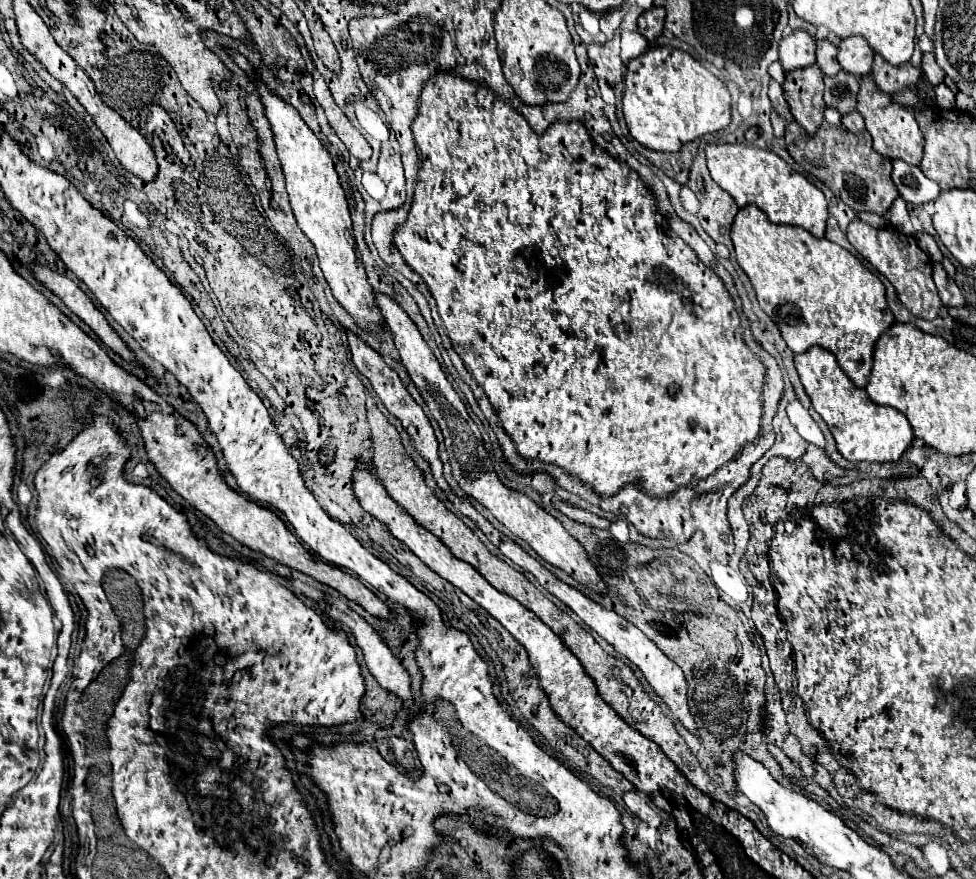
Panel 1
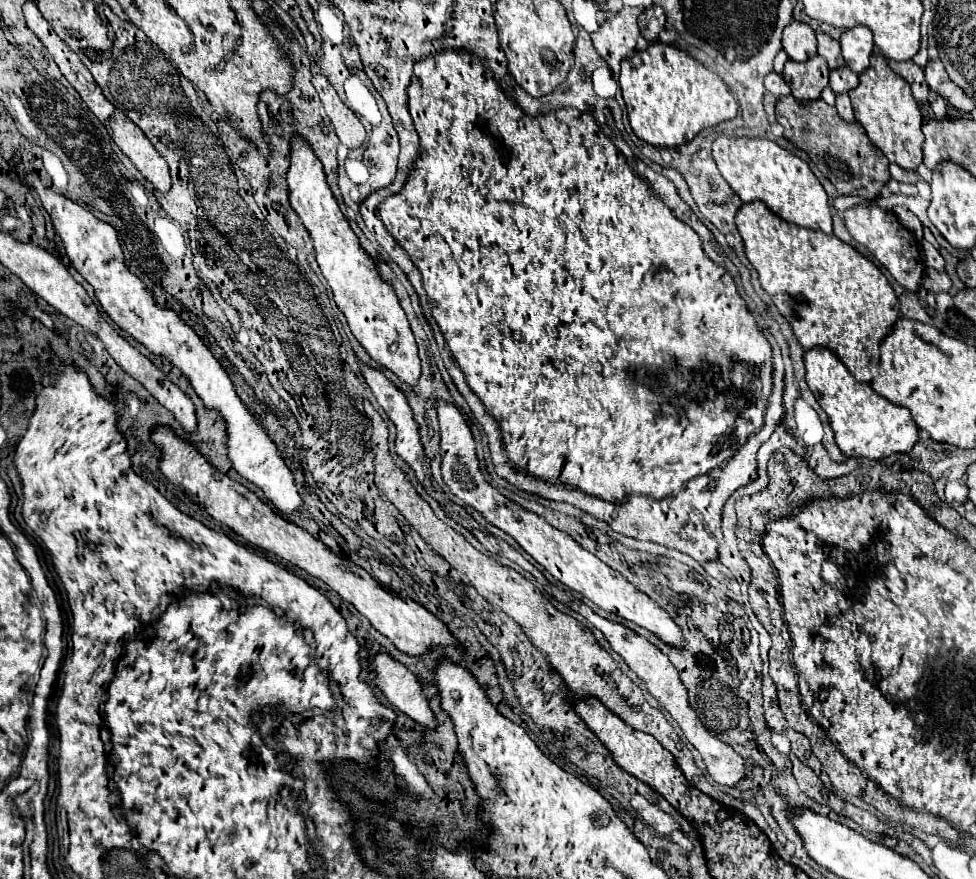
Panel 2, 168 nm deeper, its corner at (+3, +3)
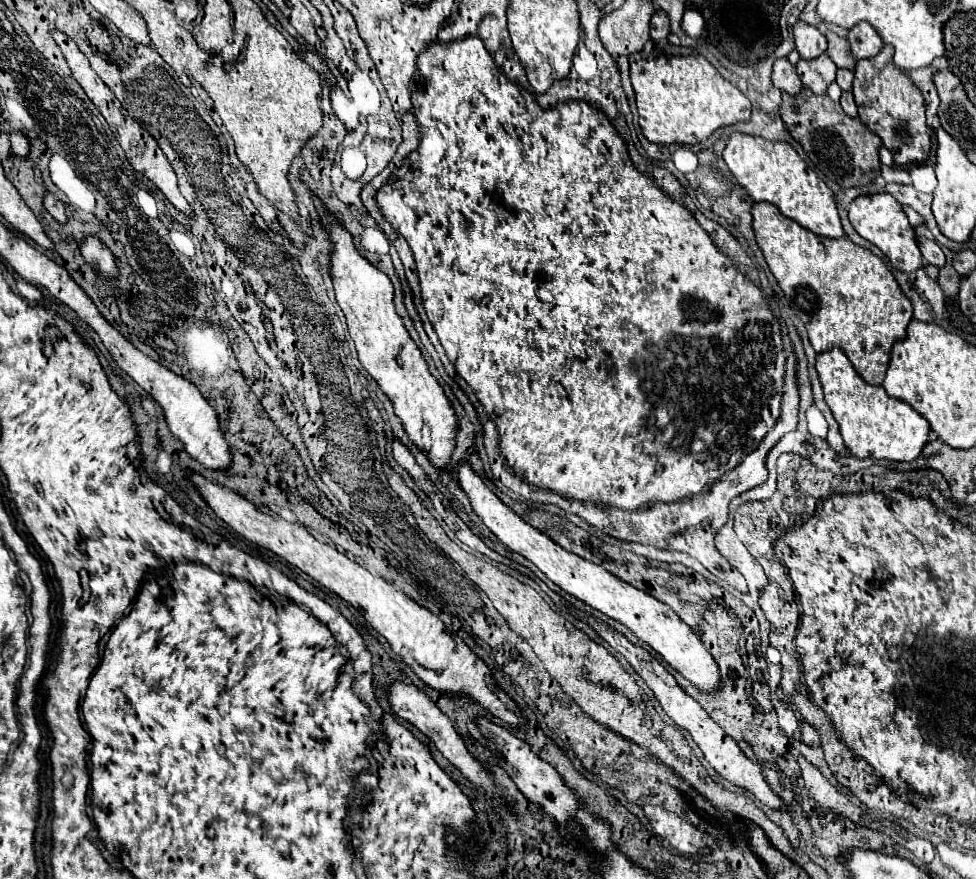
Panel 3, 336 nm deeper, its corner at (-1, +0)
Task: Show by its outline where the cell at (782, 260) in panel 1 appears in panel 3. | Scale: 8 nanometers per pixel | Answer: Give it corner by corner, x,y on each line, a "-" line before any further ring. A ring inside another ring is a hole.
755,203
751,213
757,243
785,297
793,301
795,315
805,323
813,349
817,353
831,347
843,349
855,371
869,385
881,385
891,347
905,337
913,317
913,305
903,295
889,267
847,237
827,239
805,231
779,213
773,203

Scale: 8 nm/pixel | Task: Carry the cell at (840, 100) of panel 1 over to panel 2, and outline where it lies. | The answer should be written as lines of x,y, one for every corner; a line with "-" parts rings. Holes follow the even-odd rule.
847,66
831,70
831,74
829,74
829,86
835,94
843,94
843,92
853,90
857,86
857,82
859,82
857,74
851,72

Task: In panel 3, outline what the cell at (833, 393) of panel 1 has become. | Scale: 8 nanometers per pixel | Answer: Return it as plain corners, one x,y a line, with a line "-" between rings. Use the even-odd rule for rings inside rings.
841,349
819,353
815,367
823,385
825,401
841,427
845,447
851,455
859,459
871,457
907,463
919,457
929,439
931,427
915,409
911,409
911,405
889,397
883,387
871,387
865,383

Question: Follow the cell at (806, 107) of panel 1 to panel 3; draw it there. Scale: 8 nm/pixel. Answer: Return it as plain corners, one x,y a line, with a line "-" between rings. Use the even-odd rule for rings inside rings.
823,53
821,57
817,57
813,61
799,59
799,63
797,63
799,79
803,81
805,87
809,87
817,95
823,95
827,91
827,87
835,81
835,71
837,71
837,67
827,53

